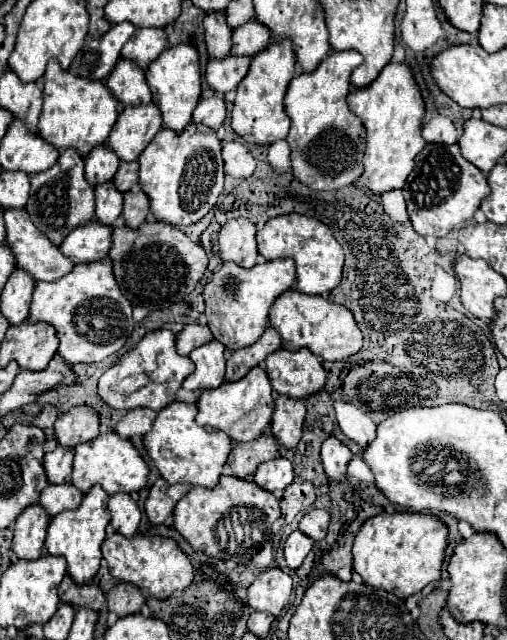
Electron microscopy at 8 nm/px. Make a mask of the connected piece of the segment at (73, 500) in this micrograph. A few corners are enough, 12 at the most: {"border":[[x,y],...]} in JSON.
{"border":[[71,482],[49,484],[39,504],[55,516],[77,508],[83,492]]}

